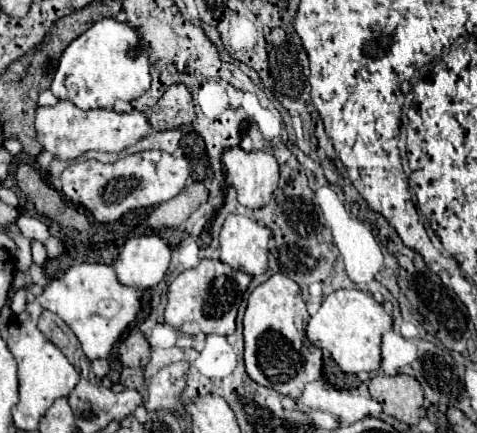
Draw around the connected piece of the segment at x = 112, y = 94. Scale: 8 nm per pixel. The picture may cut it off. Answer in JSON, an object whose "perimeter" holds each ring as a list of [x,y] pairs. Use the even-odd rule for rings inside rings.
{"perimeter":[[[103,17],[91,25],[83,35],[73,39],[59,59],[51,91],[57,99],[67,99],[81,109],[111,109],[117,99],[133,101],[143,95],[151,85],[149,55],[137,31],[113,17]]]}

